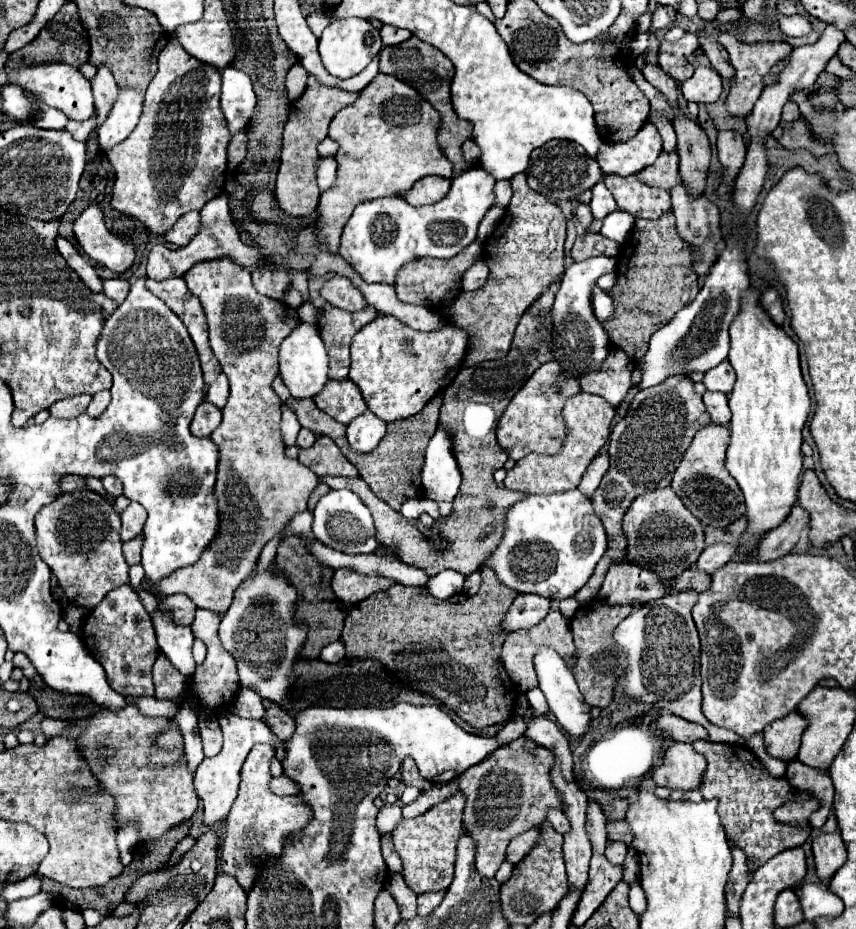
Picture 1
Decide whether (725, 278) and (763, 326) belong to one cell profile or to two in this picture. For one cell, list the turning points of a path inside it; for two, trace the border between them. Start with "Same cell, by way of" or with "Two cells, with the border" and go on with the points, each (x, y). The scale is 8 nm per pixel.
Two cells, with the border (728, 359), (730, 351), (729, 327), (736, 314), (740, 311), (742, 294), (751, 287)

